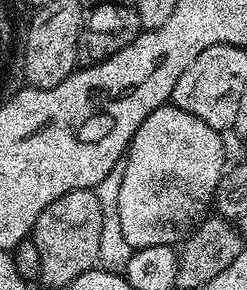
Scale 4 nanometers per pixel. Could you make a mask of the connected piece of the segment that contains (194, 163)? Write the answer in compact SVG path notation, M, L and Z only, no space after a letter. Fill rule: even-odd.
M170 103L157 107L157 111L153 111L153 115L149 115L141 127L137 127L137 135L133 135L131 146L127 148L122 162L121 191L117 194L117 215L121 215L121 231L131 246L178 246L208 216L219 180L229 165L223 137L224 134L209 127L205 119L197 119L197 115L189 115L189 111L181 111Z

